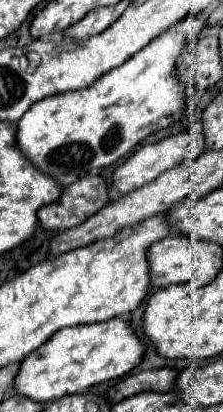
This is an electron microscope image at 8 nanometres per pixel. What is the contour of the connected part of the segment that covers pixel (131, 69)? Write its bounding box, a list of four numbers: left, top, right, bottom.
[17,17,205,177]

